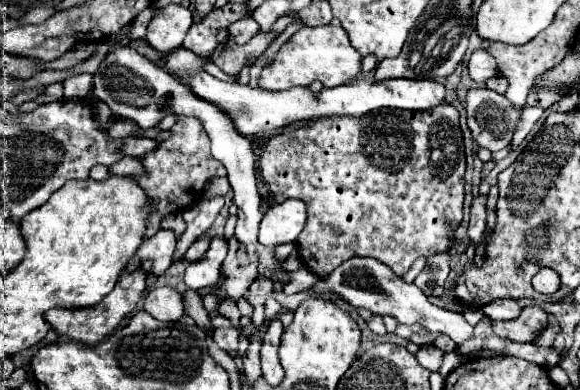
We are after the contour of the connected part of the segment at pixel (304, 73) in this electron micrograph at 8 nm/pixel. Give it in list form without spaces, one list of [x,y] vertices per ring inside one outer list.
[[[303,27],[279,49],[275,61],[263,69],[259,87],[269,91],[287,91],[289,87],[309,87],[313,81],[321,81],[325,87],[345,85],[361,73],[361,61],[363,57],[351,47],[349,35],[343,27]]]

